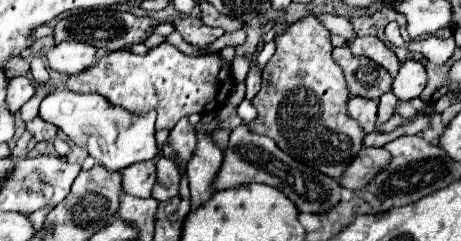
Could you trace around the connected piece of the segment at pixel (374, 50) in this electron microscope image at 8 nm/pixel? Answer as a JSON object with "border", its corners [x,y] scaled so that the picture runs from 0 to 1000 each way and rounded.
{"border":[[[796,149],[796,158],[770,158],[770,174],[753,174],[753,191],[761,199],[761,216],[770,232],[796,232],[805,241],[809,257],[826,266],[848,315],[861,315],[861,290],[866,290],[866,249],[861,232],[852,224],[852,207],[844,207],[822,158],[809,158],[809,149]]]}

